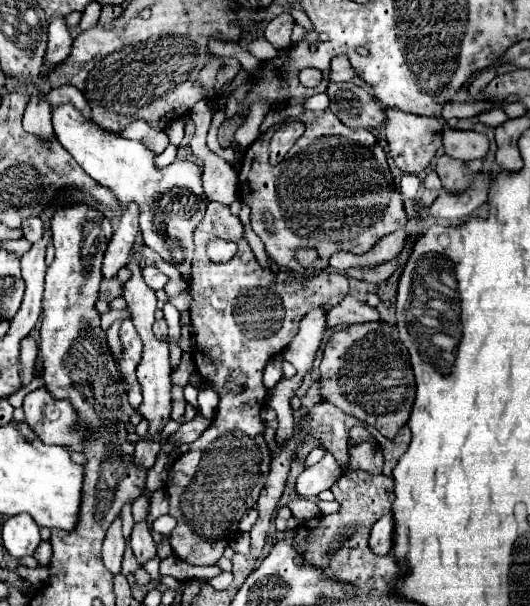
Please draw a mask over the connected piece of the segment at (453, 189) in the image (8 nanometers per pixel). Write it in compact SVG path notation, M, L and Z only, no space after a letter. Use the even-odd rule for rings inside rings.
M474 125L474 129L486 133L490 137L490 151L484 159L476 159L476 161L460 161L460 159L452 159L448 155L440 155L436 159L434 171L438 173L442 187L450 193L460 193L464 191L470 181L474 179L474 175L478 171L486 171L486 173L498 173L502 171L496 163L494 163L494 153L496 153L496 145L494 145L494 137L492 137L492 127L482 127L482 125Z

